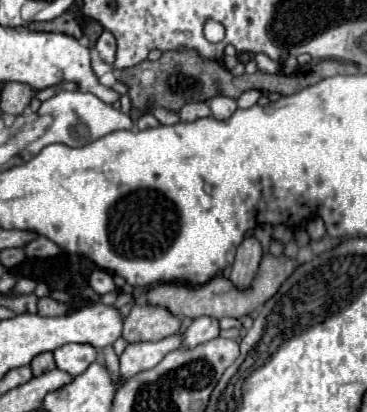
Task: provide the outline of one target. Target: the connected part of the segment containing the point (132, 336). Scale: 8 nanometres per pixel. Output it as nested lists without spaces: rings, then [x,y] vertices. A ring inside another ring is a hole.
[[[137,304],[123,322],[121,338],[129,344],[137,342],[155,342],[167,336],[173,336],[181,326],[181,318],[171,316],[163,308]]]

